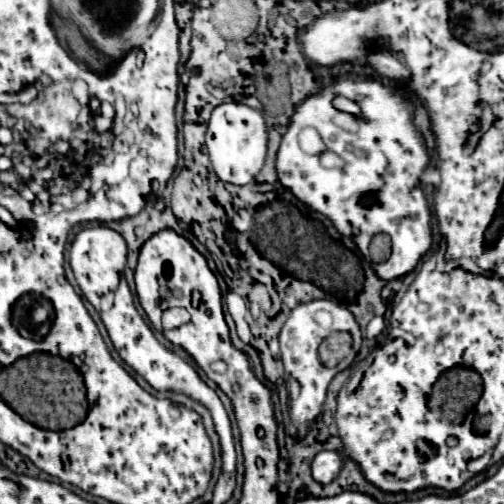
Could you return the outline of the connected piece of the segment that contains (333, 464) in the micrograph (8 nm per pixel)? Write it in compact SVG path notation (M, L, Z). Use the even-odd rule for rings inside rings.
M323 450L313 458L311 464L311 472L313 478L319 484L329 484L337 478L343 466L343 458L339 456L339 452L332 450Z

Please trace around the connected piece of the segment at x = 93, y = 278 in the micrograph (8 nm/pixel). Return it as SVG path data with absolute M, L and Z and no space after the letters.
M93 226L83 228L69 248L69 264L75 274L75 280L83 292L83 296L93 304L99 306L99 298L107 292L115 292L115 304L111 310L101 312L101 318L141 318L141 314L135 308L133 294L125 282L123 270L127 264L127 242L125 238L107 228L107 226Z

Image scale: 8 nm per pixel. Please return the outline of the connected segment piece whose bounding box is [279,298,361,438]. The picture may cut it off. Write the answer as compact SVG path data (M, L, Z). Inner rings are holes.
M317 298L317 300L309 300L309 302L303 302L303 304L295 306L291 310L291 314L287 316L287 322L281 328L279 344L281 344L281 358L283 358L283 364L285 364L285 370L289 370L297 378L297 382L301 384L299 398L291 402L291 420L297 426L299 438L309 430L311 420L315 420L321 414L321 406L325 402L325 392L327 392L327 386L333 380L333 376L337 372L345 370L355 358L355 352L353 352L347 358L343 358L335 368L325 368L321 364L317 348L335 330L351 332L355 336L353 344L361 342L361 330L359 330L359 324L357 324L355 316L351 314L351 310L345 308L343 304L335 302L335 300L329 300L329 298Z

